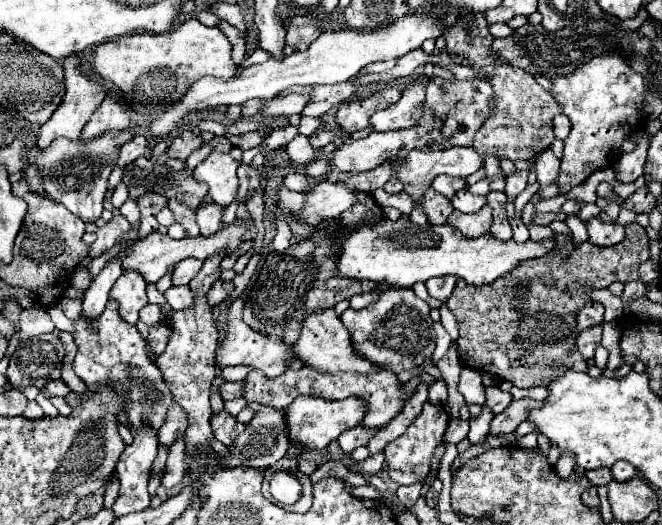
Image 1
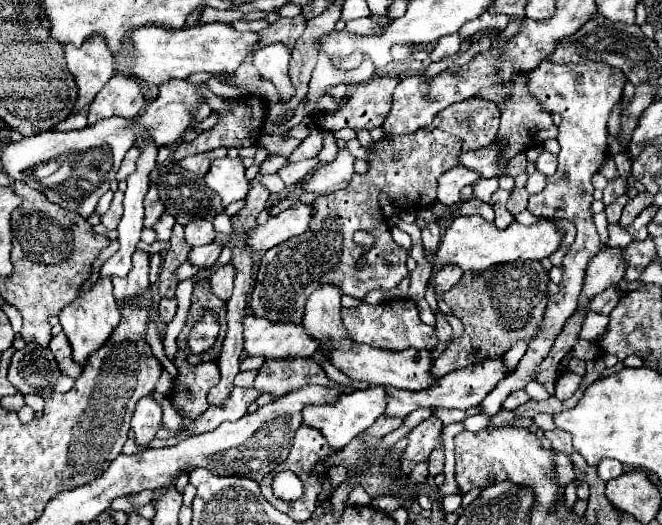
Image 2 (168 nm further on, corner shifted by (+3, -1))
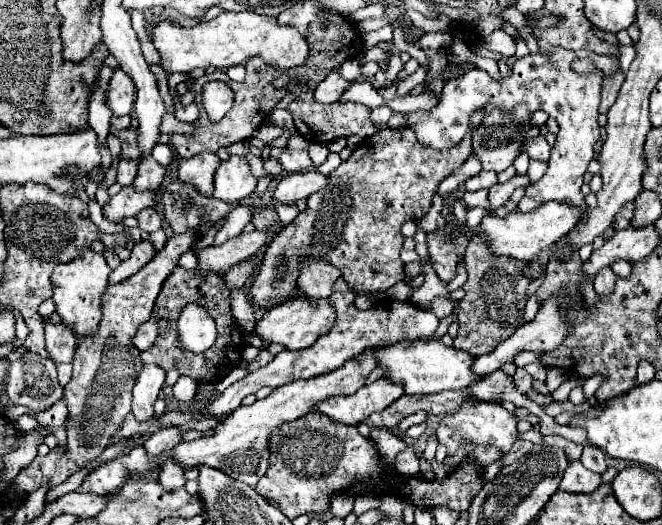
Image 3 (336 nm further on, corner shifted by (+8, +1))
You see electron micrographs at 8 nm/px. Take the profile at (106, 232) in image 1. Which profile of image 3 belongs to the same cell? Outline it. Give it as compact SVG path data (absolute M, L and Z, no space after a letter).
M122 187L120 193L116 193L114 197L108 197L108 203L104 205L102 213L108 221L120 223L126 217L136 217L136 213L152 205L154 205L154 193L150 191L138 193L132 187Z

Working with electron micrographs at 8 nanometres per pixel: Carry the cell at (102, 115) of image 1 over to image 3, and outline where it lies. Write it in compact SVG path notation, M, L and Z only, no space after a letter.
M116 69L106 89L106 99L104 99L106 105L112 109L114 115L128 115L132 113L134 99L136 99L134 81L130 81L130 77L122 69Z

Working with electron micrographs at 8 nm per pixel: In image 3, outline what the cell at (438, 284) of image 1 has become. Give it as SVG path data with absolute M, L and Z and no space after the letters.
M452 223L428 235L428 253L440 281L448 283L456 277L456 263L464 257L466 245L462 229Z

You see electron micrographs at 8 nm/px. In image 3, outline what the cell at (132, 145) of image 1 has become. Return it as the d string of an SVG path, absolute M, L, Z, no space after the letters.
M122 159L118 163L118 183L120 185L132 185L134 177L136 177L136 171L138 171L138 163L132 161L132 159Z

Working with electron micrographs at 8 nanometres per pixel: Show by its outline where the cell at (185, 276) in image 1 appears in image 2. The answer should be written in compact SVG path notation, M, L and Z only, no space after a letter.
M217 243L203 245L203 247L193 247L187 261L197 265L197 267L201 267L201 269L207 269L207 267L211 267L217 261L221 251L223 251L223 247L217 247Z

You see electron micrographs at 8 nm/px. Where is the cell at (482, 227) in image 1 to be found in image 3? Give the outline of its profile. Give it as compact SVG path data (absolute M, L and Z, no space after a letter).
M476 191L476 193L466 193L464 195L464 203L468 209L472 207L482 207L486 211L490 211L490 203L486 199L486 191Z

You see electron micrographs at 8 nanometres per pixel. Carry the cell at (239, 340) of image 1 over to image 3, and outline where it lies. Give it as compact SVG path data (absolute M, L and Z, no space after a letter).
M296 297L284 305L278 305L278 307L266 311L264 317L256 323L254 335L268 343L280 343L280 345L288 347L290 351L300 351L300 349L314 345L314 341L322 333L330 331L332 323L334 323L334 309L330 309L328 299L306 301L304 297Z

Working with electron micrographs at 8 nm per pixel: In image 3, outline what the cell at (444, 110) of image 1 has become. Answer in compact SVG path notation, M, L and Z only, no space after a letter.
M302 171L302 173L288 173L276 185L274 197L278 203L294 205L300 199L308 199L312 193L322 191L328 185L328 177L318 171Z

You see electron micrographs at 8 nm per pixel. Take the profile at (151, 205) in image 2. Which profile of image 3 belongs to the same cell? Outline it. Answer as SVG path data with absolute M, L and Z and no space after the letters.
M146 157L146 161L142 161L142 165L138 167L138 175L134 179L134 189L138 191L158 191L162 185L166 169L156 163L152 157Z

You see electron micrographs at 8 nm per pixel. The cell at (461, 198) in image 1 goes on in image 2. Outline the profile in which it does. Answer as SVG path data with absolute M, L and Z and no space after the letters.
M481 177L481 179L475 183L475 197L481 199L481 201L489 201L491 195L493 195L497 189L499 189L499 183L497 183L495 177L493 177L493 179L483 179L483 177Z

